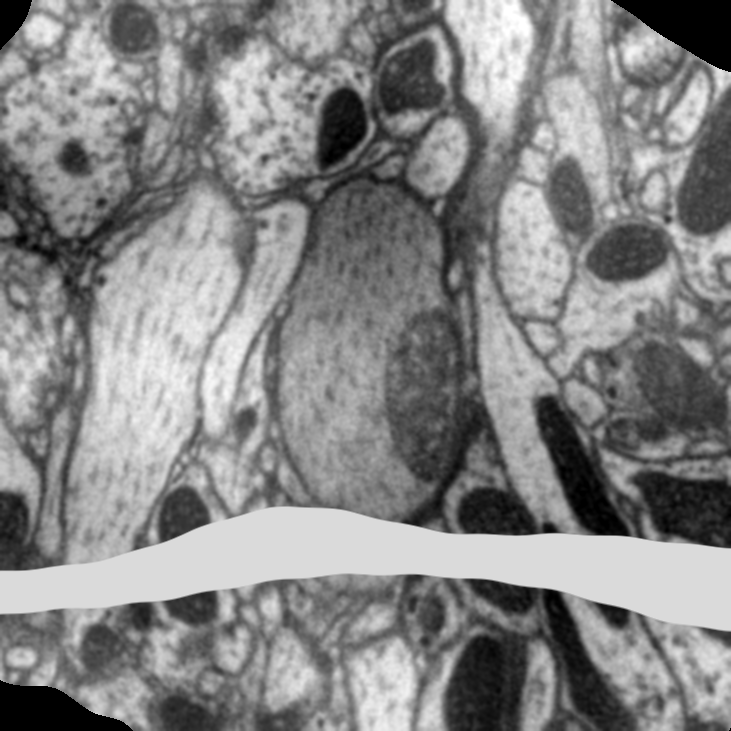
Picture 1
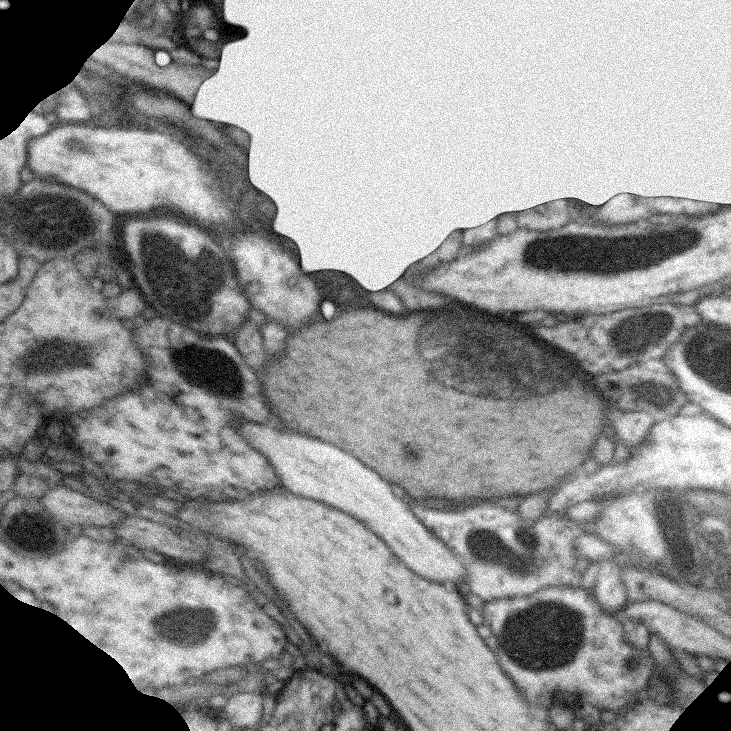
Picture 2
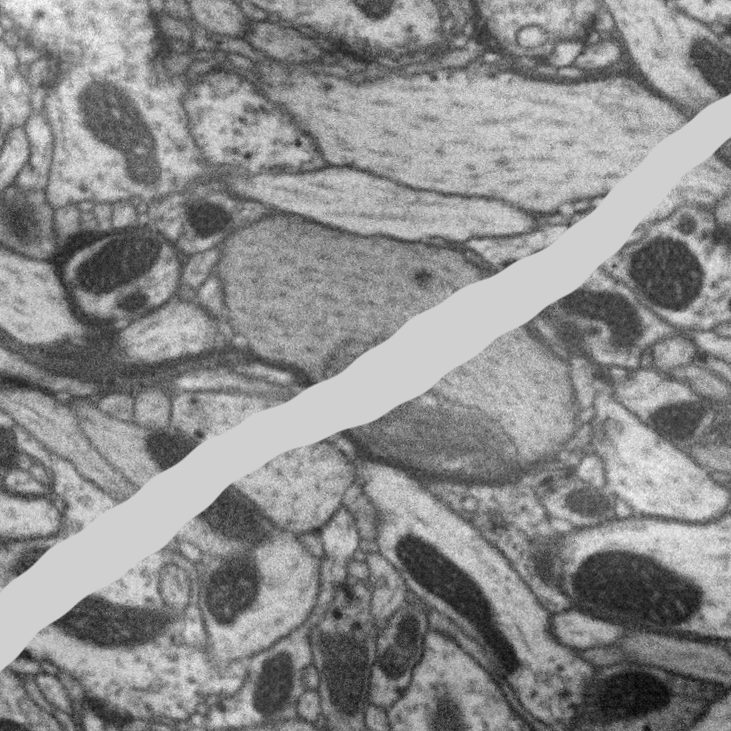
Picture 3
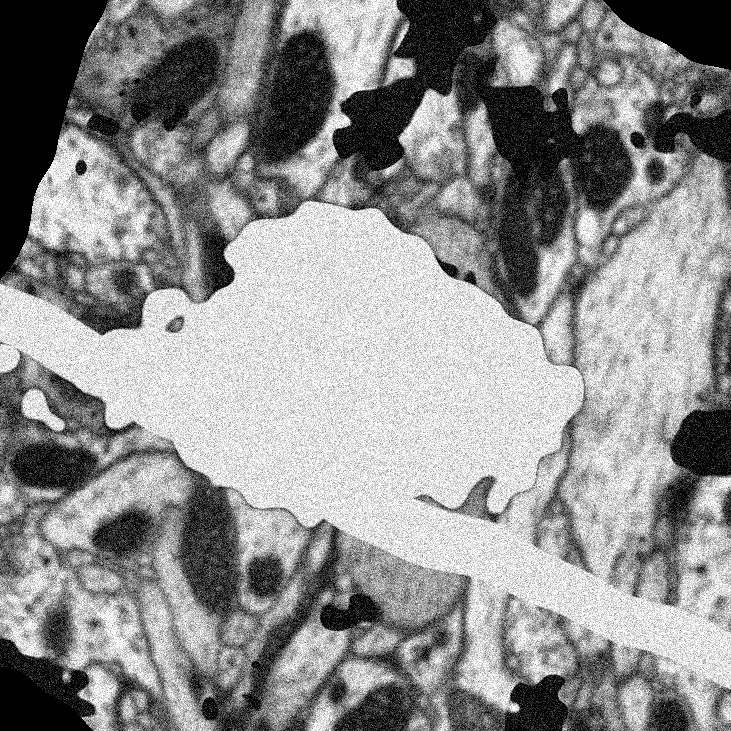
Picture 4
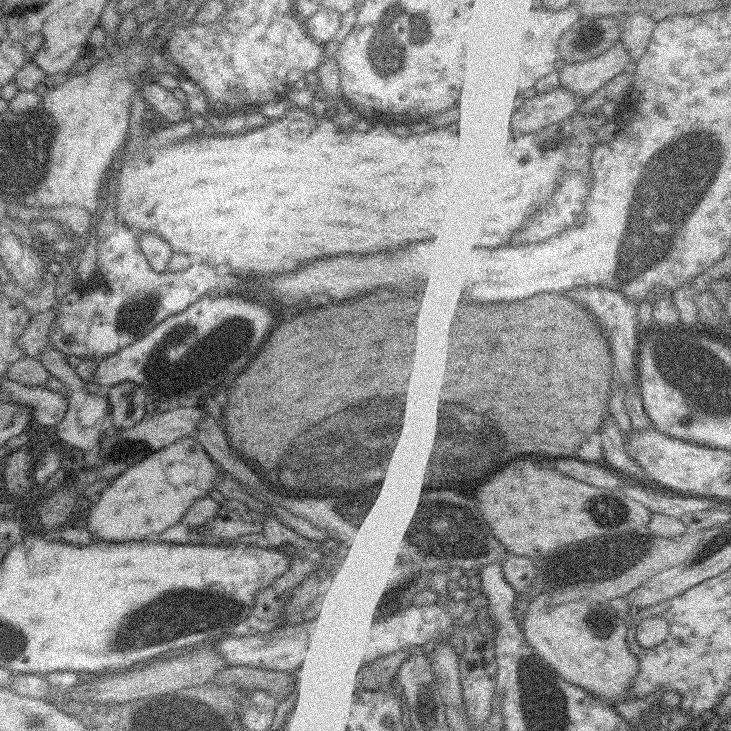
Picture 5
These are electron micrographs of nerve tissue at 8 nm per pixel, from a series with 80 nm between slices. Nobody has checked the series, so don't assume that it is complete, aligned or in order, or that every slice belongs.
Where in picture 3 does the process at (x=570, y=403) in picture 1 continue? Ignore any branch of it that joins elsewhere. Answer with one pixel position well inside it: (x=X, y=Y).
(x=389, y=595)

